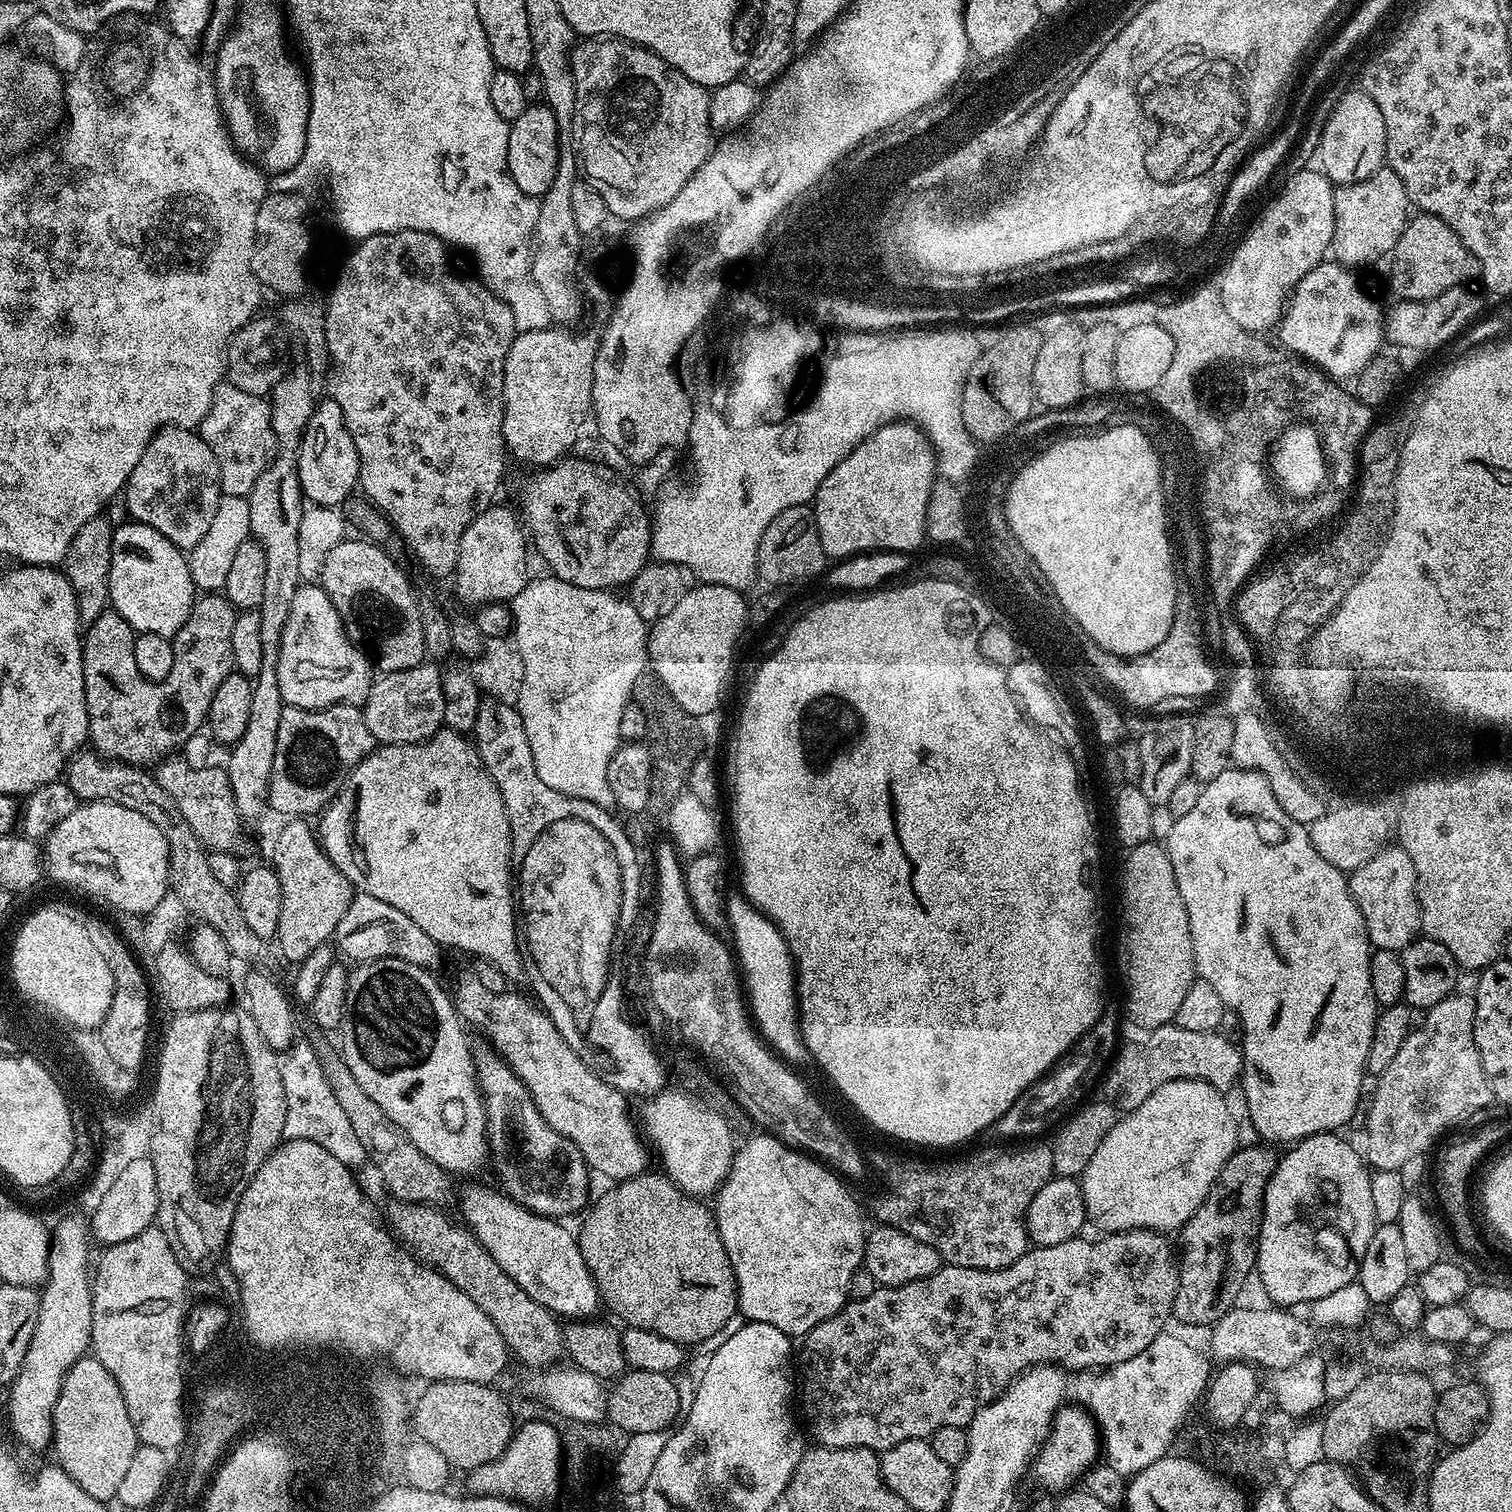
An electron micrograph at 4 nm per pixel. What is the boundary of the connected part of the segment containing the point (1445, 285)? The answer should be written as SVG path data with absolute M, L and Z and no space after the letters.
M1416 214L1405 224L1396 243L1396 261L1392 264L1392 292L1400 300L1429 300L1451 288L1459 288L1469 283L1468 279L1477 271L1476 260L1466 250L1462 238L1442 222L1442 218L1427 214Z

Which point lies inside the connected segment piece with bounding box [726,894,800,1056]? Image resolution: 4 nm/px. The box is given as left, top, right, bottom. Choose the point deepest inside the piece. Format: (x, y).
(768, 970)

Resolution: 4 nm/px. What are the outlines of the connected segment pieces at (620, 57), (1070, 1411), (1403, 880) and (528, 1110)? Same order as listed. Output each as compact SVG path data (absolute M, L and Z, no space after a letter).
M615 38L581 39L572 49L570 63L576 87L572 143L576 145L579 171L583 179L602 194L609 217L617 221L641 220L654 212L657 204L678 195L702 162L708 160L714 144L710 131L712 97L709 89L671 68L649 48Z
M1081 1406L1068 1407L1061 1407L1056 1413L1052 1420L1052 1431L1048 1433L1048 1439L1040 1446L1030 1465L1030 1476L1032 1474L1044 1490L1071 1489L1075 1485L1072 1483L1075 1480L1077 1483L1084 1473L1097 1463L1102 1452L1100 1430L1091 1413Z
M1385 846L1378 854L1374 854L1366 866L1348 876L1348 889L1358 910L1362 910L1368 943L1373 949L1399 950L1421 935L1414 862L1410 862L1410 854L1406 854L1404 848Z
M491 1046L483 1047L472 1048L472 1061L476 1067L476 1082L484 1098L488 1150L491 1163L496 1163L496 1172L500 1175L499 1187L524 1208L540 1216L565 1218L580 1207L583 1209L589 1203L590 1177L590 1169L583 1154L578 1146L574 1146L574 1142L558 1134L558 1130L551 1128L546 1118L542 1118L526 1086L500 1053Z

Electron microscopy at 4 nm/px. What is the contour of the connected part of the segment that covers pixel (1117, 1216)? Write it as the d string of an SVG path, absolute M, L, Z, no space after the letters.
M1175 1080L1166 1082L1166 1086L1158 1086L1158 1090L1154 1090L1154 1094L1150 1094L1150 1098L1146 1098L1146 1102L1142 1102L1142 1106L1125 1111L1117 1119L1116 1125L1106 1134L1106 1138L1102 1138L1098 1150L1094 1150L1094 1158L1090 1158L1086 1170L1078 1177L1081 1192L1084 1195L1087 1219L1092 1224L1096 1223L1101 1228L1101 1233L1104 1234L1129 1232L1135 1228L1150 1228L1154 1232L1169 1234L1168 1232L1175 1233L1183 1228L1185 1222L1196 1213L1198 1206L1202 1206L1206 1194L1210 1194L1210 1190L1220 1179L1222 1166L1226 1166L1226 1162L1236 1153L1238 1147L1236 1120L1232 1117L1232 1108L1224 1101L1224 1096L1225 1093L1221 1089L1210 1086L1201 1080Z

